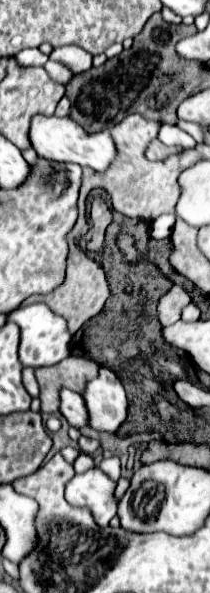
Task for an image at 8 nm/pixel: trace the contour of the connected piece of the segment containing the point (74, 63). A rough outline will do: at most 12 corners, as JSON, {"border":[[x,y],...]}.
{"border":[[77,45],[53,49],[49,59],[73,73],[91,67],[93,55]]}

